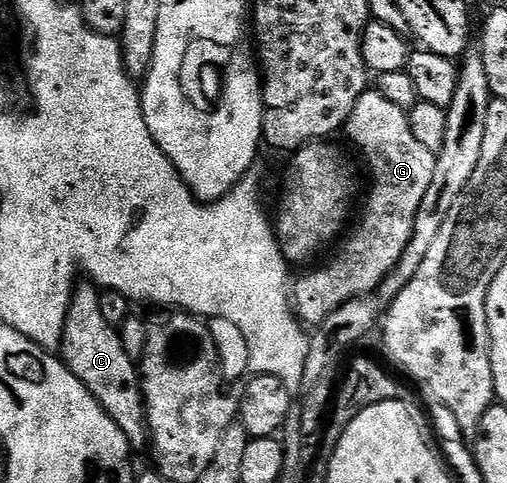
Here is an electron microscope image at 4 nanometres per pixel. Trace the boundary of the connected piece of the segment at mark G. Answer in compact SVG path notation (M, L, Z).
M369 90L362 94L348 119L347 132L368 163L372 185L368 188L360 221L352 233L349 231L343 237L344 245L337 250L336 257L291 285L290 300L295 315L301 325L312 330L324 324L343 304L373 295L396 268L412 237L414 220L430 187L430 178L434 178L436 153L426 150L414 138L405 108L394 106L380 92Z

